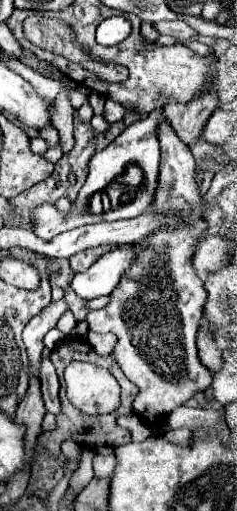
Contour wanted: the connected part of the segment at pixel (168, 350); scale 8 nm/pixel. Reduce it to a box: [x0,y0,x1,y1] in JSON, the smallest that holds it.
[86,219,214,433]

